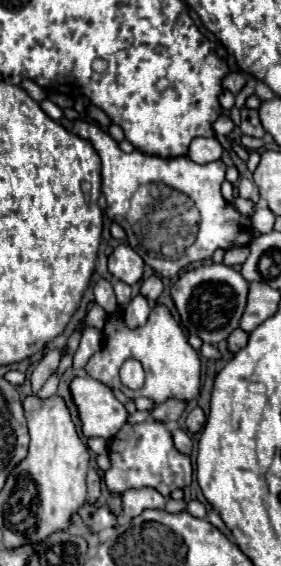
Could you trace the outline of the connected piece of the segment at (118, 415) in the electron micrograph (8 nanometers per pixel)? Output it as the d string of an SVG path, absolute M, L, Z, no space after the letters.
M76 377L70 383L72 389L72 397L74 403L78 407L80 413L80 421L82 421L82 431L86 437L102 437L102 439L112 439L122 425L128 419L128 411L124 409L124 405L114 397L112 389L108 385L104 385L102 381L96 381L92 377Z

